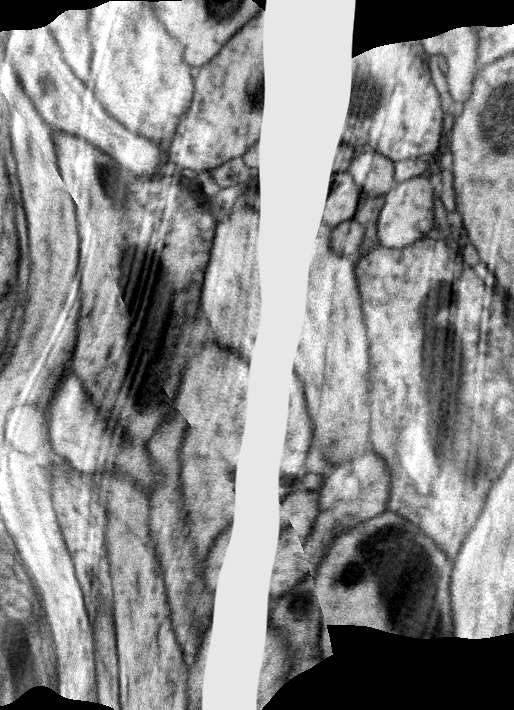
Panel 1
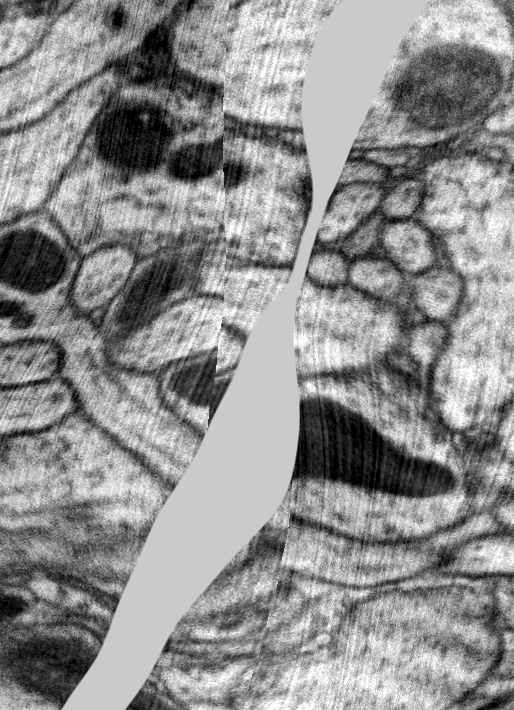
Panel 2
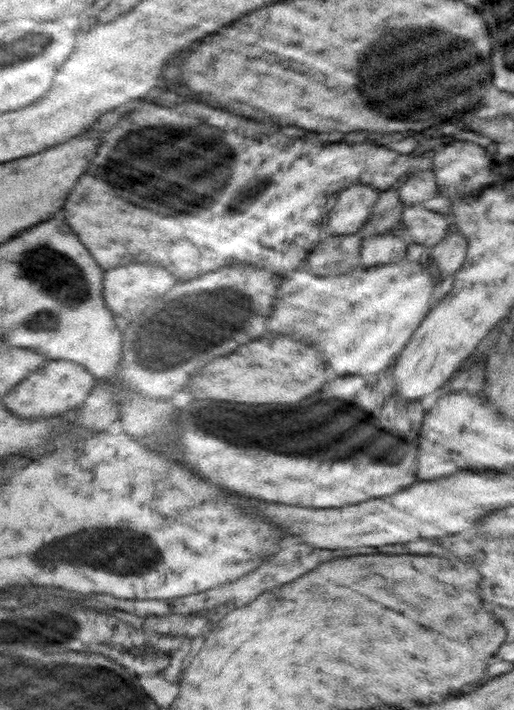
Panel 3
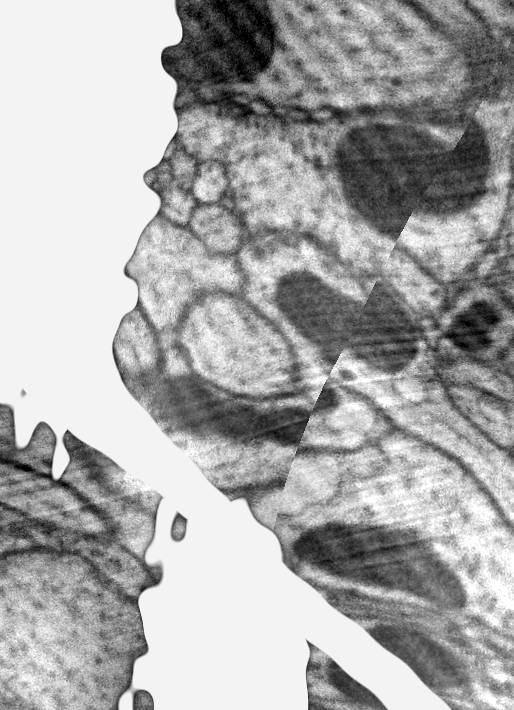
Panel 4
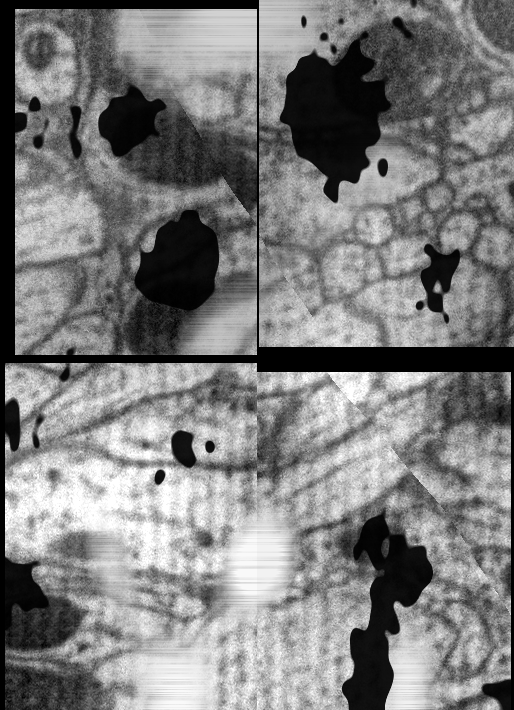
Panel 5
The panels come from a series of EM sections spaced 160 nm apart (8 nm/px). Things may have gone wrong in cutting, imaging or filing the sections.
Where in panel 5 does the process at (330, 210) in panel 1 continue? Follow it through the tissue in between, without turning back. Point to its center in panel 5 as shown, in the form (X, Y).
(404, 254)

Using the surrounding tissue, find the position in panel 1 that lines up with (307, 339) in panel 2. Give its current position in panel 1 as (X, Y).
(237, 272)

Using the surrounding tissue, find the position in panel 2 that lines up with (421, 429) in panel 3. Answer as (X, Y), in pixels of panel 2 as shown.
(444, 468)

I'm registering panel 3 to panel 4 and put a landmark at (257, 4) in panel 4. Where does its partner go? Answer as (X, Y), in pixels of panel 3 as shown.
(370, 38)

